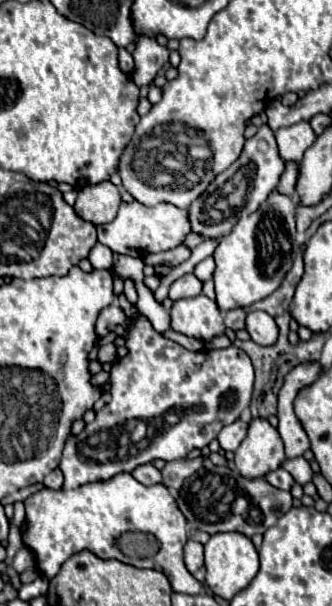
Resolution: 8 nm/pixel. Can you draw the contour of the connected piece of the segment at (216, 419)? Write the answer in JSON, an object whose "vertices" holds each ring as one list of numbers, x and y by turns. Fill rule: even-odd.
{"vertices":[[139,315,137,323,129,329,127,337,127,357,123,357,111,369,111,401,97,411,93,423,89,423,81,435,71,435,63,449,63,459,59,469,65,475,63,489,75,489,93,481,107,481,117,473,131,473,137,465,151,463,153,459,173,461,187,457,193,449,203,449,213,441,219,431,237,421,241,411,251,401,253,391,253,365,249,355,231,345,227,349,207,349,207,351,187,351,171,339,157,333,149,321],[127,421,145,421,147,433,139,443,131,443,129,455,105,453,103,459,95,455,85,455,87,439,101,431,111,431,115,427,125,427],[125,459,131,459,127,465]]}

